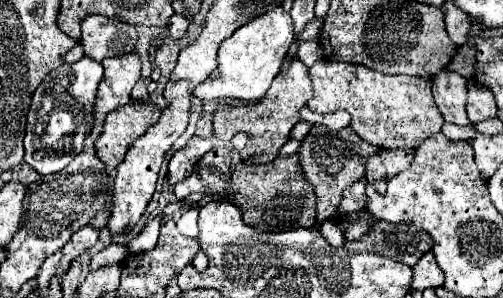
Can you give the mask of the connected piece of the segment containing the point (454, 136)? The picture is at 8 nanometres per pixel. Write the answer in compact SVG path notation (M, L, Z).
M445 124L443 130L441 130L449 140L461 140L461 138L473 138L475 136L475 130L471 128L461 128L455 124Z

